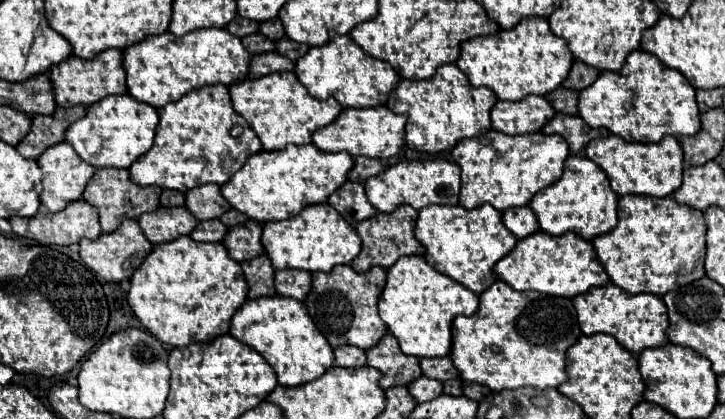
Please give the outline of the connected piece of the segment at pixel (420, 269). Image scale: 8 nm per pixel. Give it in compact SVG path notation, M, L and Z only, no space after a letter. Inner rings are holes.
M400 257L388 269L386 287L378 301L380 317L398 339L400 349L412 357L444 357L452 349L452 321L456 315L474 315L478 295L448 275L438 273L424 257Z

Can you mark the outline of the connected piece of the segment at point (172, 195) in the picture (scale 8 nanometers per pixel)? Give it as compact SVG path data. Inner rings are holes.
M162 191L160 205L162 207L182 207L184 205L184 195L176 193L176 191Z

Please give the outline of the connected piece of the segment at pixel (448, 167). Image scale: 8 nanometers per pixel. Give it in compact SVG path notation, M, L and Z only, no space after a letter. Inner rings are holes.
M430 159L430 161L402 161L384 173L368 179L364 183L366 195L372 205L382 213L392 213L400 205L410 205L414 209L422 209L426 205L458 205L460 193L460 167L446 159Z

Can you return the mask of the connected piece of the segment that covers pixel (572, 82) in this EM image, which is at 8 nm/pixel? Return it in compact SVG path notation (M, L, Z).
M576 61L572 65L572 69L570 69L568 79L564 81L564 87L574 89L574 91L582 91L588 85L592 85L598 79L598 75L600 75L600 71L596 67L590 67L590 65L582 63L582 61Z

